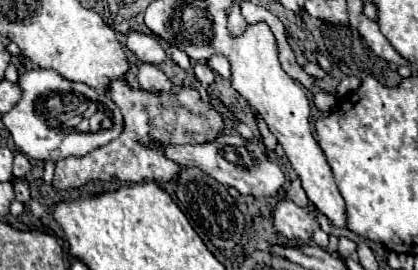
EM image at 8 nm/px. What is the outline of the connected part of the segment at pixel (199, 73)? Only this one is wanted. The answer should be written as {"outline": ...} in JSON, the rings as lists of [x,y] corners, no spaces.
{"outline":[[[196,62],[194,64],[194,74],[202,84],[214,84],[214,80],[216,80],[216,72],[206,62]]]}

